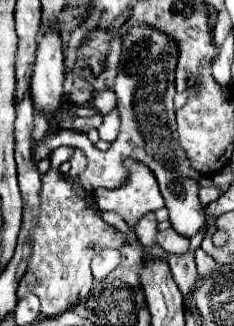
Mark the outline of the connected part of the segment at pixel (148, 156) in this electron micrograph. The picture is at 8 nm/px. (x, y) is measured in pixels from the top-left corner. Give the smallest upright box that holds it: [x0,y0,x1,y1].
[33,25,205,237]

